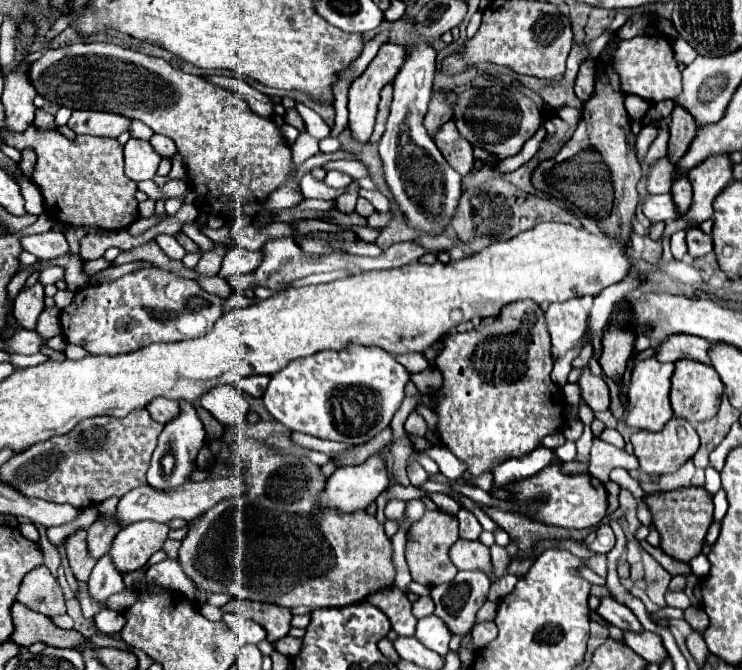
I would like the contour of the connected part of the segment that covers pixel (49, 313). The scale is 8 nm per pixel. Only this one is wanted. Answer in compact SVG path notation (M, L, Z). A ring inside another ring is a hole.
M53 307L53 309L45 309L45 311L39 315L39 321L37 321L35 331L37 331L39 337L41 337L41 345L45 345L51 337L61 335L59 309L57 309L57 307Z

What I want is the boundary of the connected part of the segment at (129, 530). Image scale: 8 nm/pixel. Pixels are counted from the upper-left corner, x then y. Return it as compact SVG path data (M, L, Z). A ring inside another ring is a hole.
M139 521L135 525L123 527L109 549L115 569L119 569L119 573L141 569L149 557L163 547L167 533L169 527L157 521Z

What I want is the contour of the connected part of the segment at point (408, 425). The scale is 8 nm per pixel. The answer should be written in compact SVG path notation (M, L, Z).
M413 409L405 421L405 431L413 433L413 435L425 435L427 433L427 425L423 421L423 417Z

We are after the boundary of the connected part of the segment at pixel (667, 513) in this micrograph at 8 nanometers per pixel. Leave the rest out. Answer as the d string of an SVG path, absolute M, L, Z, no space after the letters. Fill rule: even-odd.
M681 487L667 493L655 493L645 497L645 501L649 511L653 513L655 527L661 535L661 549L667 555L689 563L695 555L701 553L703 539L713 521L713 501L703 487Z

